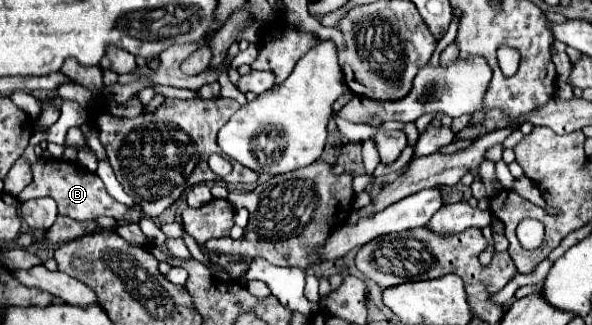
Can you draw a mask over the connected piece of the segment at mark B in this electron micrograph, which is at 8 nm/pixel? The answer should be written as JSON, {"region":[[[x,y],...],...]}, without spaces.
{"region":[[[37,159],[33,165],[33,183],[27,185],[19,195],[17,199],[23,203],[23,201],[29,201],[33,197],[51,197],[57,201],[57,209],[59,209],[59,215],[67,215],[75,221],[87,221],[87,219],[95,219],[99,215],[109,215],[113,219],[121,219],[129,207],[123,205],[123,203],[117,203],[105,189],[103,181],[99,179],[99,175],[87,171],[83,165],[79,163],[67,163],[65,159]]]}

